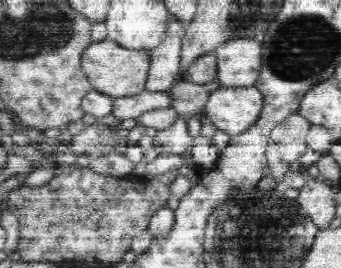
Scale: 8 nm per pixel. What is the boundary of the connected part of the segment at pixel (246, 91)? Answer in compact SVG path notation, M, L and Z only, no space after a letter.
M221 87L211 92L205 104L205 117L230 136L247 131L263 109L262 92L251 87Z

